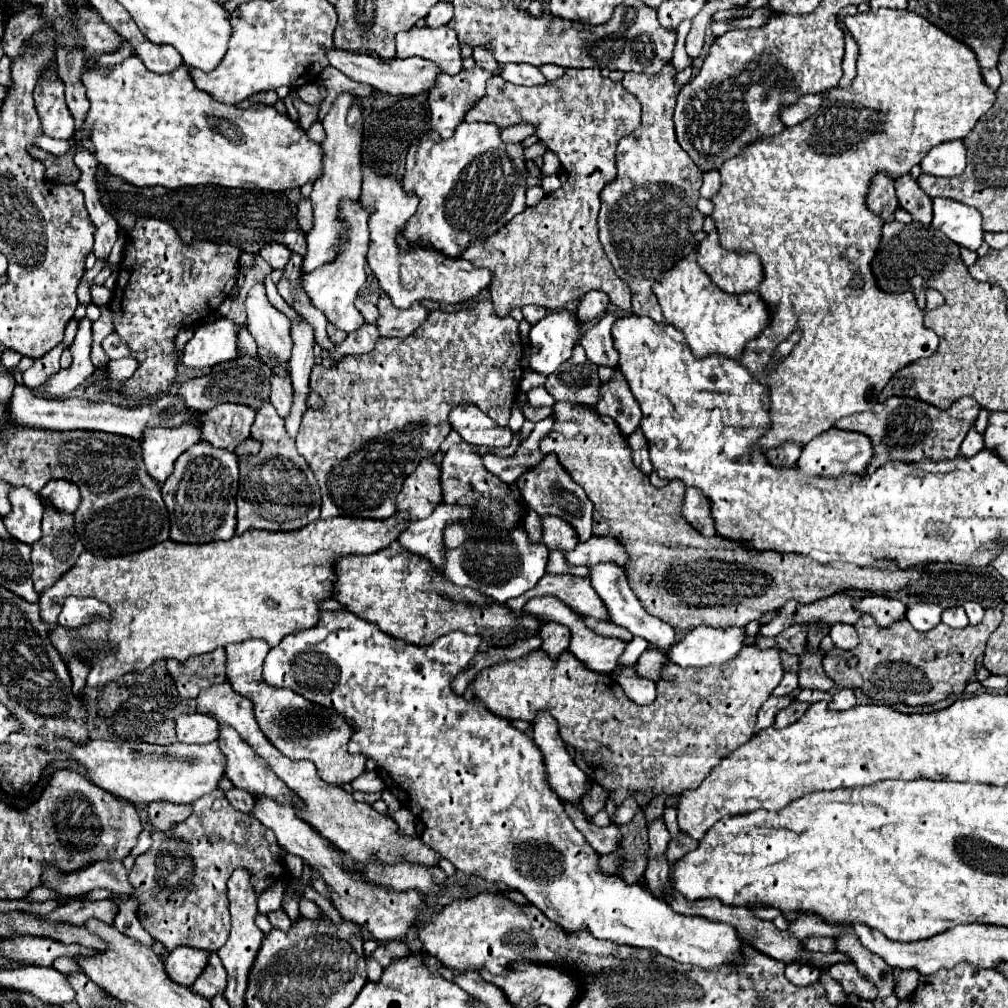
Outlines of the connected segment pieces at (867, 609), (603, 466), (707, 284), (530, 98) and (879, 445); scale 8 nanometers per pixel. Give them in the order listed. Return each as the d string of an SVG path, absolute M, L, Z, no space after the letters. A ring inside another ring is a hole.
M874 594L854 600L852 608L856 608L862 614L870 614L878 628L888 628L890 624L906 616L906 604L902 604L900 600L892 600L886 596L874 596Z
M556 402L554 428L540 442L542 454L556 454L564 470L578 482L594 504L594 534L614 534L630 554L624 568L630 588L652 616L678 630L696 626L746 626L762 614L782 608L788 600L810 604L844 590L900 590L920 578L922 568L900 570L896 564L884 568L860 568L854 564L818 564L804 556L780 552L746 550L742 544L728 542L726 550L714 546L688 548L680 538L698 538L694 528L680 520L684 484L672 480L666 488L654 488L634 464L632 450L614 420L600 416L594 408Z
M696 248L656 280L652 290L662 306L666 322L684 332L694 356L722 354L740 360L746 342L754 340L770 322L766 304L762 304L762 298L756 292L728 294L712 284L708 274L696 262Z
M566 68L566 74L554 82L548 82L544 86L516 86L508 84L502 76L496 76L488 80L486 96L468 112L466 122L492 122L500 128L530 122L536 124L536 136L544 142L548 150L558 154L568 180L552 194L548 194L538 206L526 208L522 214L514 216L490 242L484 244L472 244L468 252L464 252L464 258L474 264L482 266L494 272L494 280L490 284L492 304L496 308L498 316L508 316L512 310L514 320L522 320L522 312L514 308L522 308L526 304L536 304L548 310L562 310L568 302L580 300L590 290L602 290L608 294L610 304L618 306L622 312L630 312L630 286L620 280L598 240L598 210L600 210L600 192L606 184L616 180L616 146L620 138L634 132L634 128L640 126L640 102L636 96L626 92L620 82L612 82L608 78L602 78L600 72L594 70L576 70Z
M892 396L886 402L876 404L874 410L852 414L848 418L840 418L836 422L836 428L860 432L870 438L874 458L868 462L864 470L864 476L870 476L872 472L876 472L876 468L884 466L888 460L900 460L904 464L918 464L922 460L940 462L940 460L956 458L964 436L968 434L968 430L978 418L978 412L980 412L980 404L972 398L960 398L948 410L940 410L922 400Z

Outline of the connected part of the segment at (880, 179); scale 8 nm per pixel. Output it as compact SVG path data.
M880 172L872 178L868 196L866 196L866 206L878 214L882 220L888 220L894 210L898 208L898 198L894 194L894 182L886 172Z

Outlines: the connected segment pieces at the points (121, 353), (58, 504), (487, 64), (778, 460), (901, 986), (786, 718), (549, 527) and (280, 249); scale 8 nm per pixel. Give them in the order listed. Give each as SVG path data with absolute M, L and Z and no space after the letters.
M112 332L110 336L106 336L102 340L102 348L104 352L108 354L110 360L116 360L116 358L124 358L124 356L130 356L130 348L124 340L120 340L120 336L116 332Z
M50 480L38 494L44 506L50 506L58 512L72 514L76 504L80 504L80 492L76 484L68 484L64 480Z
M476 46L472 58L474 58L476 64L480 64L484 70L496 70L496 68L498 68L498 62L496 62L496 58L492 56L492 52L490 52L488 48Z
M782 444L780 448L772 448L766 452L766 458L772 466L794 466L802 452L800 444Z
M898 970L898 974L894 974L894 982L896 982L894 984L894 994L900 1002L916 990L916 980L918 978L920 978L920 972L912 972L912 970Z
M794 702L794 704L790 704L788 708L784 708L778 716L776 716L776 722L774 722L774 728L786 728L788 724L792 724L792 722L796 722L800 716L802 716L802 712L806 710L806 706L804 704L800 704L800 702Z
M542 516L542 542L548 544L550 550L562 550L568 552L578 542L578 536L574 534L572 526L556 516Z
M266 244L262 250L260 250L260 256L272 266L272 268L284 268L286 262L290 260L292 252L288 252L288 248L284 248L284 244Z

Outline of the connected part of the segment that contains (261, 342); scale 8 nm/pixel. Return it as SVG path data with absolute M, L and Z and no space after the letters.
M256 284L246 298L246 314L248 314L248 330L254 336L256 344L258 344L258 358L268 364L272 370L274 368L282 368L284 372L288 372L288 358L292 356L292 336L290 336L290 320L276 310L264 292L264 284Z

